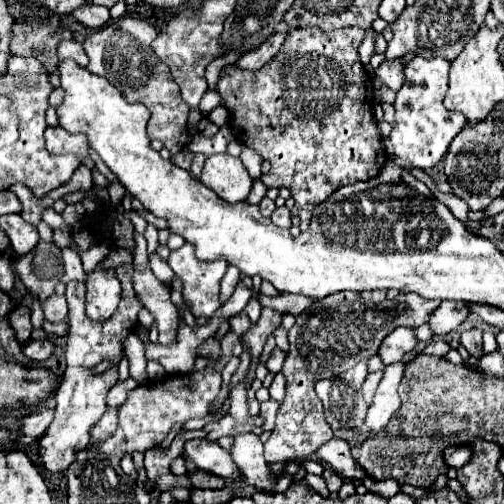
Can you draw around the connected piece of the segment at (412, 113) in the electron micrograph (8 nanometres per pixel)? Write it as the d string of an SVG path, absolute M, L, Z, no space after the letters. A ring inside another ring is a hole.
M419 55L413 57L403 69L405 81L393 103L395 127L391 129L389 141L393 145L393 153L413 167L419 169L435 167L443 159L453 137L467 125L463 113L449 111L443 105L443 87L447 87L449 69L451 63L445 57L423 59Z

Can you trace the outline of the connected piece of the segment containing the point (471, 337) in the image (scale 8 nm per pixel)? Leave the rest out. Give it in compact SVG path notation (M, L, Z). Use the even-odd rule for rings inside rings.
M467 329L461 333L461 345L473 355L473 357L481 357L483 349L481 349L481 329Z

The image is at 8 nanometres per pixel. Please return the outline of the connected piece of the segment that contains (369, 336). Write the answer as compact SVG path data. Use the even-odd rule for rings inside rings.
M341 291L331 297L319 299L301 315L289 329L291 351L285 359L283 373L287 377L287 393L279 407L275 429L265 443L267 463L287 463L291 459L311 457L323 443L333 437L329 423L323 415L323 405L315 393L315 383L323 377L343 373L361 359L369 359L379 351L381 341L395 331L395 327L419 327L429 321L441 301L429 301L415 293L399 293L393 301L381 303L361 301L359 293Z

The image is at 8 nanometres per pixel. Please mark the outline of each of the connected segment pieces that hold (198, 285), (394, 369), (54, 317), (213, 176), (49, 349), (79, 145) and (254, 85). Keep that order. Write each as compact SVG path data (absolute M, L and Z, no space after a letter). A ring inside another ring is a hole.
M185 243L181 249L171 251L167 263L183 283L183 297L189 311L195 317L211 319L213 313L221 307L219 283L227 271L227 261L199 261L195 257L193 245Z
M393 363L385 367L385 375L375 391L373 403L369 407L367 413L367 425L369 425L369 433L357 433L357 437L351 441L351 445L361 445L365 439L369 439L371 435L379 433L381 429L385 429L385 425L389 423L389 419L393 417L393 413L399 409L401 401L397 395L397 385L403 377L403 363Z
M51 295L47 301L43 301L43 313L51 323L59 323L67 317L69 307L67 307L65 295Z
M229 153L207 157L199 179L205 187L213 189L227 203L245 201L253 185L253 179L249 177L241 159L231 157Z
M29 341L27 345L23 345L23 353L33 361L45 361L53 353L53 343L49 343L49 341Z
M61 125L47 127L45 131L45 145L51 155L65 155L73 153L79 161L89 157L89 143L85 135L73 135L69 131L63 131Z
M305 27L305 29L293 29L289 33L289 37L285 39L285 43L281 45L279 53L259 71L243 71L243 69L235 69L231 65L227 65L223 71L221 71L221 77L219 77L219 83L217 83L217 91L219 95L223 97L225 101L225 107L229 109L231 113L231 129L233 129L233 135L243 141L247 147L255 149L263 159L269 159L271 163L271 173L269 175L263 175L261 181L267 189L271 187L287 187L291 191L291 197L295 199L295 207L299 207L301 211L313 211L315 205L319 205L321 201L325 201L337 187L345 185L345 183L355 183L355 181L367 181L371 177L375 177L383 167L385 167L385 161L387 161L387 153L385 153L385 147L383 147L383 139L377 131L377 125L375 125L375 119L373 119L373 113L371 113L371 107L373 107L373 83L371 83L371 77L367 75L367 71L363 69L361 61L359 61L359 55L357 55L357 47L359 43L363 41L363 35L365 31L363 29L357 29L357 27L345 27L345 29L337 29L337 31L321 31L317 27Z

